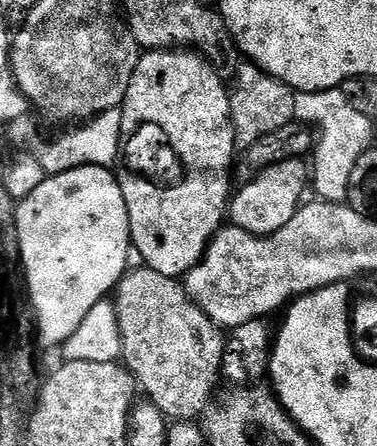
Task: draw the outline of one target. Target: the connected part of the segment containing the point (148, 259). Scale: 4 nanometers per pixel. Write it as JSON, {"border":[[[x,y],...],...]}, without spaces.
{"border":[[[170,49],[168,51],[145,51],[141,56],[139,65],[135,65],[135,73],[131,77],[131,85],[127,85],[127,93],[121,113],[121,138],[123,140],[123,163],[125,159],[125,172],[119,175],[122,187],[123,200],[130,215],[130,237],[136,252],[141,253],[140,262],[146,267],[155,269],[155,273],[163,273],[163,277],[180,280],[205,255],[209,243],[217,236],[227,219],[227,212],[231,202],[229,191],[229,170],[233,167],[233,151],[238,150],[237,133],[233,126],[231,113],[231,91],[220,79],[218,68],[209,60],[188,49]]]}

